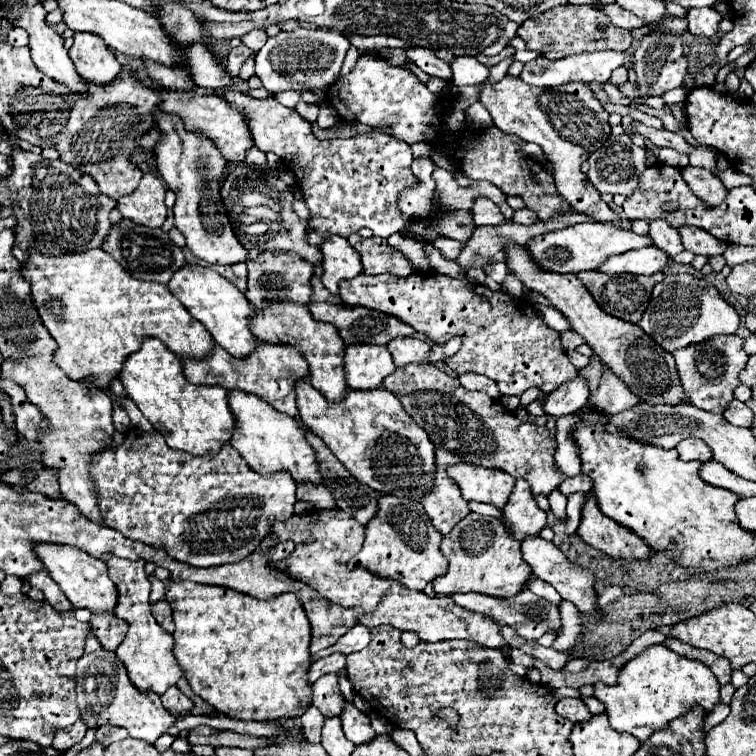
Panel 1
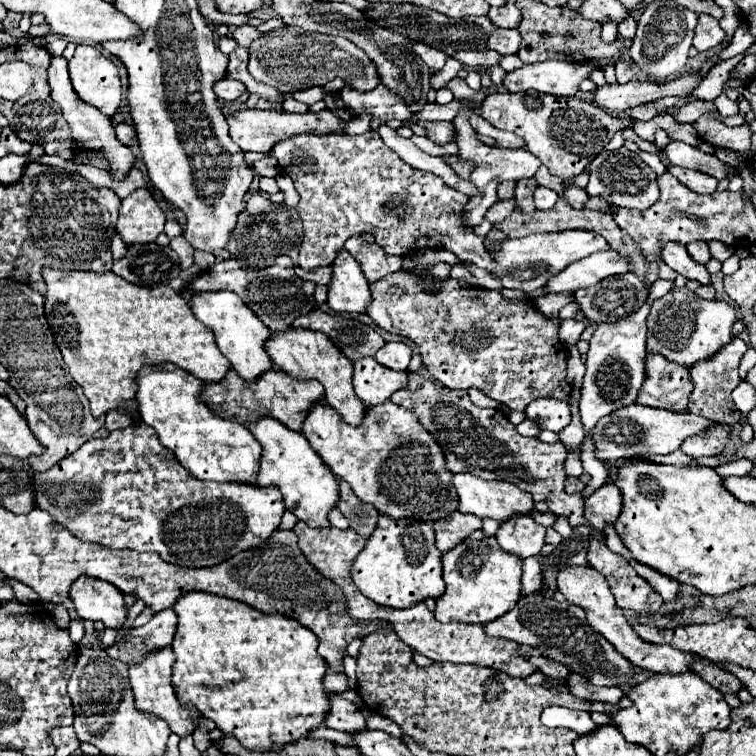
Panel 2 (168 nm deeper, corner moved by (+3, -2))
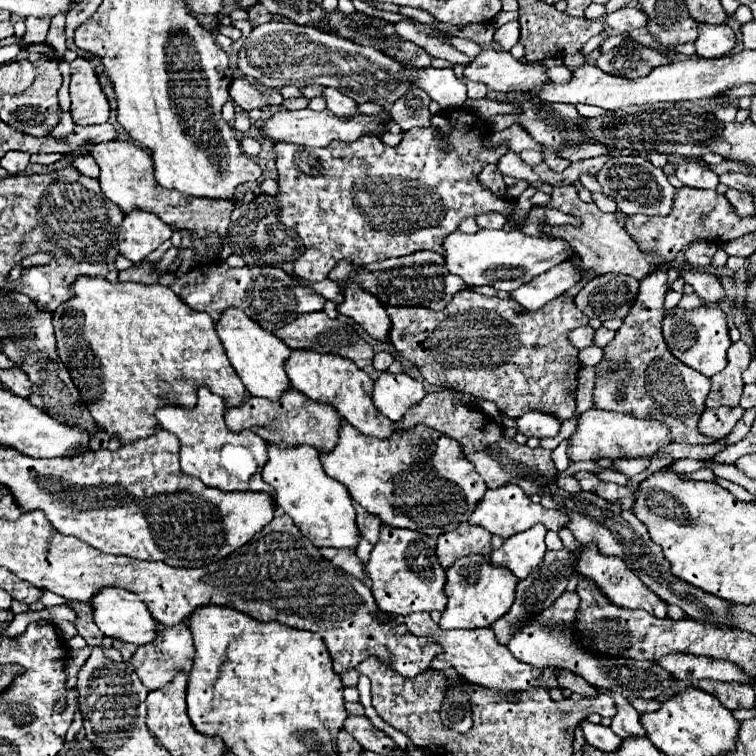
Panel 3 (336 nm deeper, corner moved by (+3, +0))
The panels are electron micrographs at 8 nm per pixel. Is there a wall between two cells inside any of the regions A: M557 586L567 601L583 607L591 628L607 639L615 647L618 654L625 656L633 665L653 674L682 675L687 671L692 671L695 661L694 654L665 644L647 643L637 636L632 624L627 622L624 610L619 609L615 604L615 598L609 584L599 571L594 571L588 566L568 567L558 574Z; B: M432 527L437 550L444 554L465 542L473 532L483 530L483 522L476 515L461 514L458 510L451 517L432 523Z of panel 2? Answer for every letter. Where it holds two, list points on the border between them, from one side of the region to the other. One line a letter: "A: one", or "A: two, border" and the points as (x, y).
A: one
B: one

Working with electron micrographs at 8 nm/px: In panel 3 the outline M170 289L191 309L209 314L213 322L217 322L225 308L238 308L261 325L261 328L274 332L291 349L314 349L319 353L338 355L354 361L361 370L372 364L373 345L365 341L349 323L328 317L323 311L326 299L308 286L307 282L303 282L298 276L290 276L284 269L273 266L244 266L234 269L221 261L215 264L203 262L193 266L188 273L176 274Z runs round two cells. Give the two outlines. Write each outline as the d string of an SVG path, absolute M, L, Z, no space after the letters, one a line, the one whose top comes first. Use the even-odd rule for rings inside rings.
M221 261L199 263L188 273L176 274L170 289L191 309L209 314L213 322L225 308L238 308L269 332L293 322L302 313L324 309L326 299L298 276L290 276L284 269L273 266L229 267Z
M323 310L312 313L302 313L293 322L281 326L274 335L284 341L291 349L314 349L319 353L331 353L350 361L354 361L359 369L365 369L372 364L374 357L373 345L368 343L355 331L349 323L341 319L331 319Z

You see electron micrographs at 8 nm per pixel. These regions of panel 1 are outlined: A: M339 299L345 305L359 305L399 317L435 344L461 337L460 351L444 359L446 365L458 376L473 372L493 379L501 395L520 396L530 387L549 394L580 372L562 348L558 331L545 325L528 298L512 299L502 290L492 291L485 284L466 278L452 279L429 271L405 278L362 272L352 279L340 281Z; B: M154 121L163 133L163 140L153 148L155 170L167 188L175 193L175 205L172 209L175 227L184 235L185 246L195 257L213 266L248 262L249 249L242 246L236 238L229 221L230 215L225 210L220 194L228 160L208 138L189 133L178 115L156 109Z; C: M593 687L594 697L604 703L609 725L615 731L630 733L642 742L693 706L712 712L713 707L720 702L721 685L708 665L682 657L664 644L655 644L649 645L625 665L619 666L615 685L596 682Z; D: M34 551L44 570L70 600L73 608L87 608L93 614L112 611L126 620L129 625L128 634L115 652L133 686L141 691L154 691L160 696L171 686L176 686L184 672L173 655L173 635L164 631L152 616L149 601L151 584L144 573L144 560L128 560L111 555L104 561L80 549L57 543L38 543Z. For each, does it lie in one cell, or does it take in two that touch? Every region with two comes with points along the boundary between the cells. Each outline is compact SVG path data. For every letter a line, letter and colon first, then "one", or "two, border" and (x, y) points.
A: one
B: one
C: one
D: two, border (105, 561), (108, 577), (116, 589), (116, 602), (113, 612)

